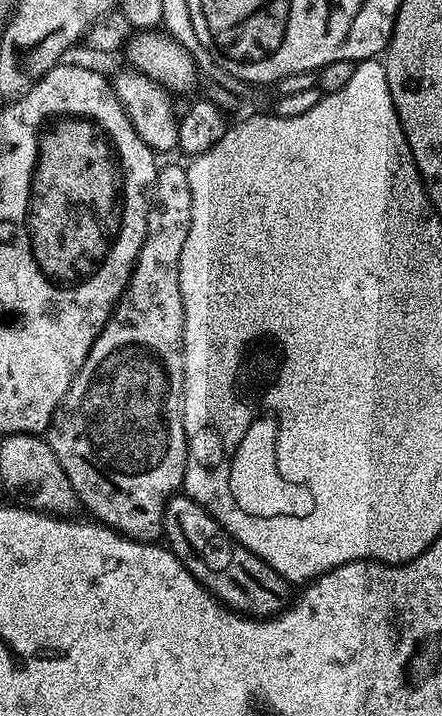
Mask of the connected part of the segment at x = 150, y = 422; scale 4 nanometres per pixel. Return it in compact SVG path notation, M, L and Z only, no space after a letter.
M161 163L156 169L156 181L152 187L152 195L148 206L148 233L142 242L142 250L132 268L132 277L124 293L116 302L112 316L106 322L102 334L94 342L86 362L78 370L70 390L65 394L52 421L46 429L46 439L50 450L62 462L62 470L66 470L66 478L70 478L70 486L74 486L77 501L89 508L91 515L101 524L121 532L132 540L156 542L164 534L164 507L172 496L181 491L184 482L184 467L188 461L188 439L184 433L184 307L182 306L182 286L180 285L180 263L182 262L182 246L186 246L186 234L190 234L190 218L192 217L192 199L190 198L190 178L188 169L181 164Z

